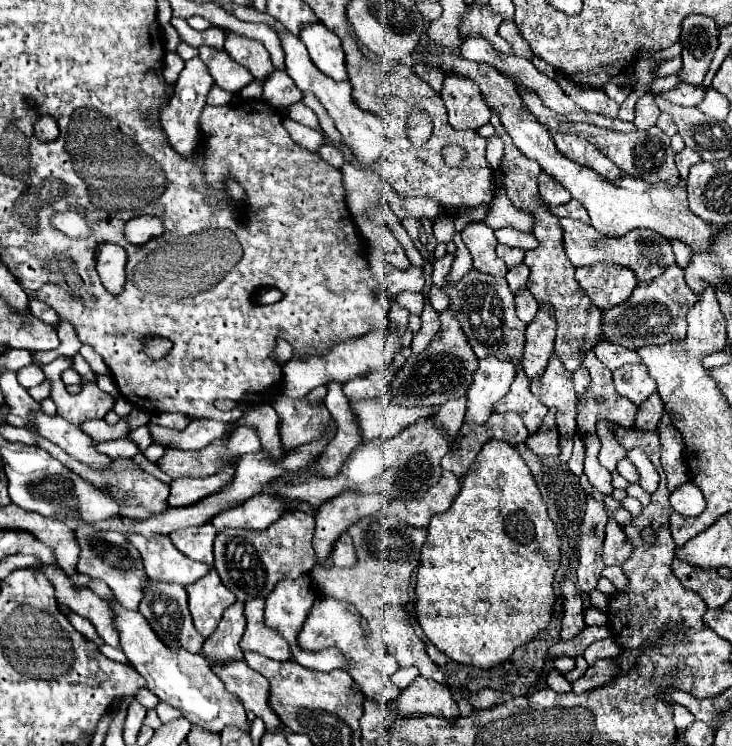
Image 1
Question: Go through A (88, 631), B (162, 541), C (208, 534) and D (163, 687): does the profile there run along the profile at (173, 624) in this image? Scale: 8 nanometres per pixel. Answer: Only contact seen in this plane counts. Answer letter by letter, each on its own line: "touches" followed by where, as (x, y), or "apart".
A: apart
B: touches (167, 581)
C: apart
D: touches (161, 638)

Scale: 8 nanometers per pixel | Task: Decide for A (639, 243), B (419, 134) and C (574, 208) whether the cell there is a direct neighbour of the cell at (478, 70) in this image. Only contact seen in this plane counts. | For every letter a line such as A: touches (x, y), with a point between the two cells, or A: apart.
A: touches (626, 232)
B: apart
C: touches (583, 207)

